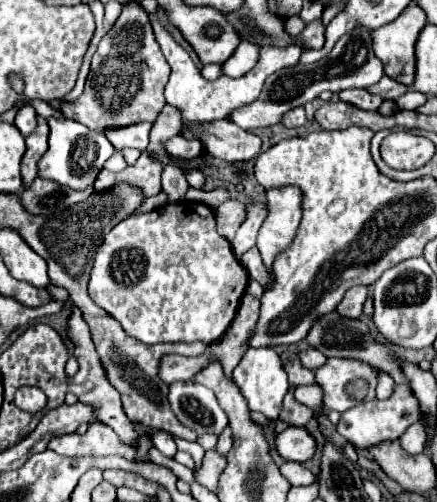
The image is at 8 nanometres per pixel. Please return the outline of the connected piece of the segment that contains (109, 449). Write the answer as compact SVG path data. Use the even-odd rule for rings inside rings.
M100 421L90 423L90 427L84 435L68 433L68 435L60 435L60 437L52 437L48 441L48 449L50 451L54 449L54 453L66 455L66 457L120 455L128 461L136 459L136 449L130 449L128 445L122 445L118 435L114 435L114 431ZM92 425L96 425L96 427L92 427Z

